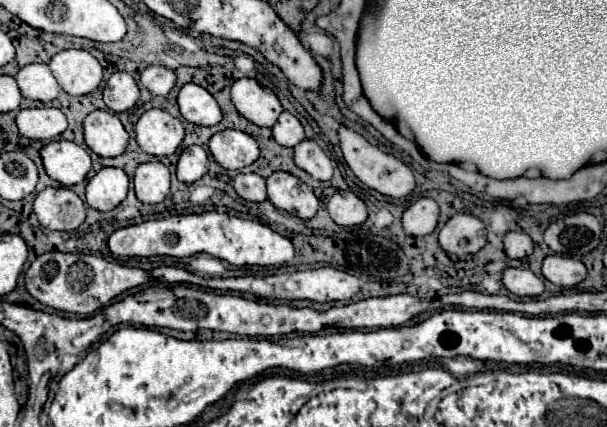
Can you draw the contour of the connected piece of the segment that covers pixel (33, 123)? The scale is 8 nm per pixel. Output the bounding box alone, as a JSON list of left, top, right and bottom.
[17,108,67,140]

